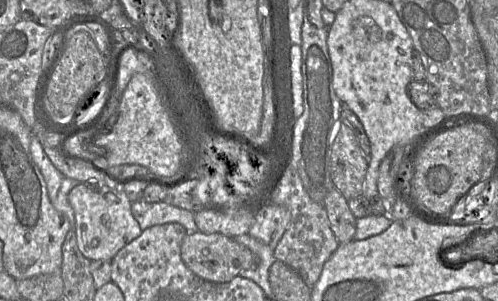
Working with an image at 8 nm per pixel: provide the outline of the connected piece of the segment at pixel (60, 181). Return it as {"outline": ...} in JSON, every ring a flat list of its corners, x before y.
{"outline":[[37,130,32,131,30,152,46,182,52,205,68,218,70,228,76,227,75,215,68,201,68,194,73,187,81,182,66,177,53,165,39,141]]}

